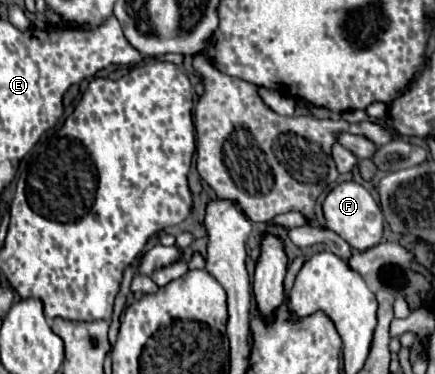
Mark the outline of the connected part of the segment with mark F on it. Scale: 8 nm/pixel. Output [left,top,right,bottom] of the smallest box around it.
[323,182,383,250]

